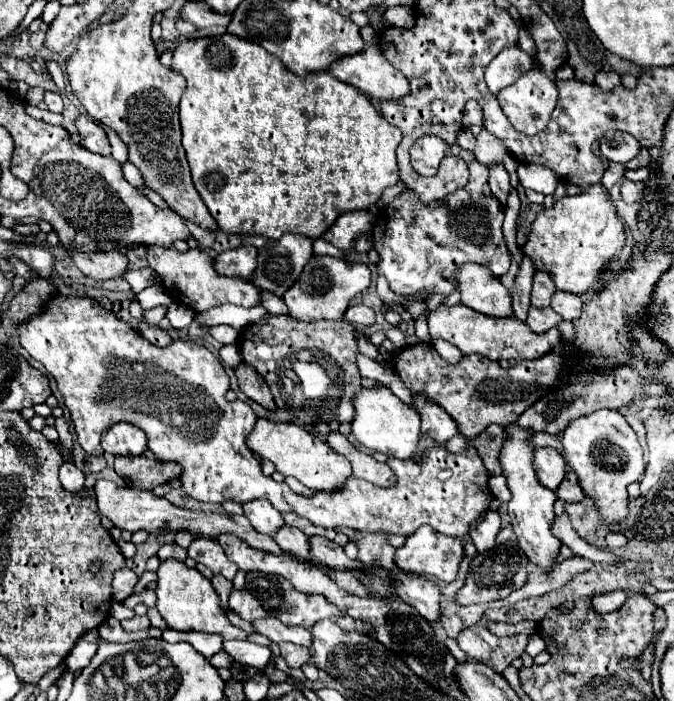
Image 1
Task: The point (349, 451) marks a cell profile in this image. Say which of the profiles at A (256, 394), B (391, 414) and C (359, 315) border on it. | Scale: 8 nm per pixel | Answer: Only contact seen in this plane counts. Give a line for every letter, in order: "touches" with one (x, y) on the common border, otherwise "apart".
A: apart
B: touches (366, 449)
C: apart

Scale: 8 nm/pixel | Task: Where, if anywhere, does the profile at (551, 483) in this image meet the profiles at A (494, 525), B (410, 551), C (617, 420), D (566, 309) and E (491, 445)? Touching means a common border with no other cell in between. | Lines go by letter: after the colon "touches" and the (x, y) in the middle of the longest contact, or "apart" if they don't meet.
A: apart
B: apart
C: touches (563, 458)
D: apart
E: apart

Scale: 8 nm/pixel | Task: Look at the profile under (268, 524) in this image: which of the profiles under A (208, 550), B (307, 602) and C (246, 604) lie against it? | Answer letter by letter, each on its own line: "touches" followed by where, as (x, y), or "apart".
A: apart
B: apart
C: apart

